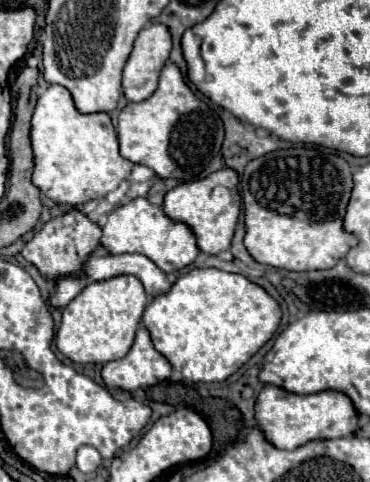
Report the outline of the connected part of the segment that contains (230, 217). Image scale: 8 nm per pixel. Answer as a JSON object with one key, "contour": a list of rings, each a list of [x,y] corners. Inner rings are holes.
{"contour":[[[222,168],[218,172],[212,172],[206,178],[194,180],[194,182],[184,182],[176,188],[172,188],[166,198],[164,198],[164,212],[174,218],[180,220],[184,224],[188,224],[198,240],[198,248],[204,254],[220,254],[222,250],[228,250],[236,224],[238,224],[238,216],[240,216],[240,192],[238,192],[238,172],[232,168]]]}

